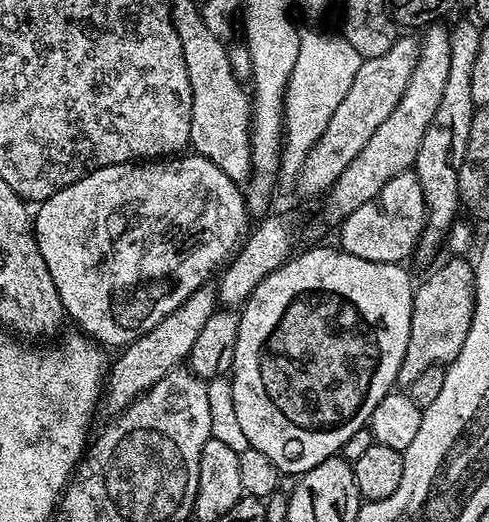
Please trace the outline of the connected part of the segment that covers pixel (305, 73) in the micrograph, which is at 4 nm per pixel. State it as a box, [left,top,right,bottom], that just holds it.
[280,30,362,174]

